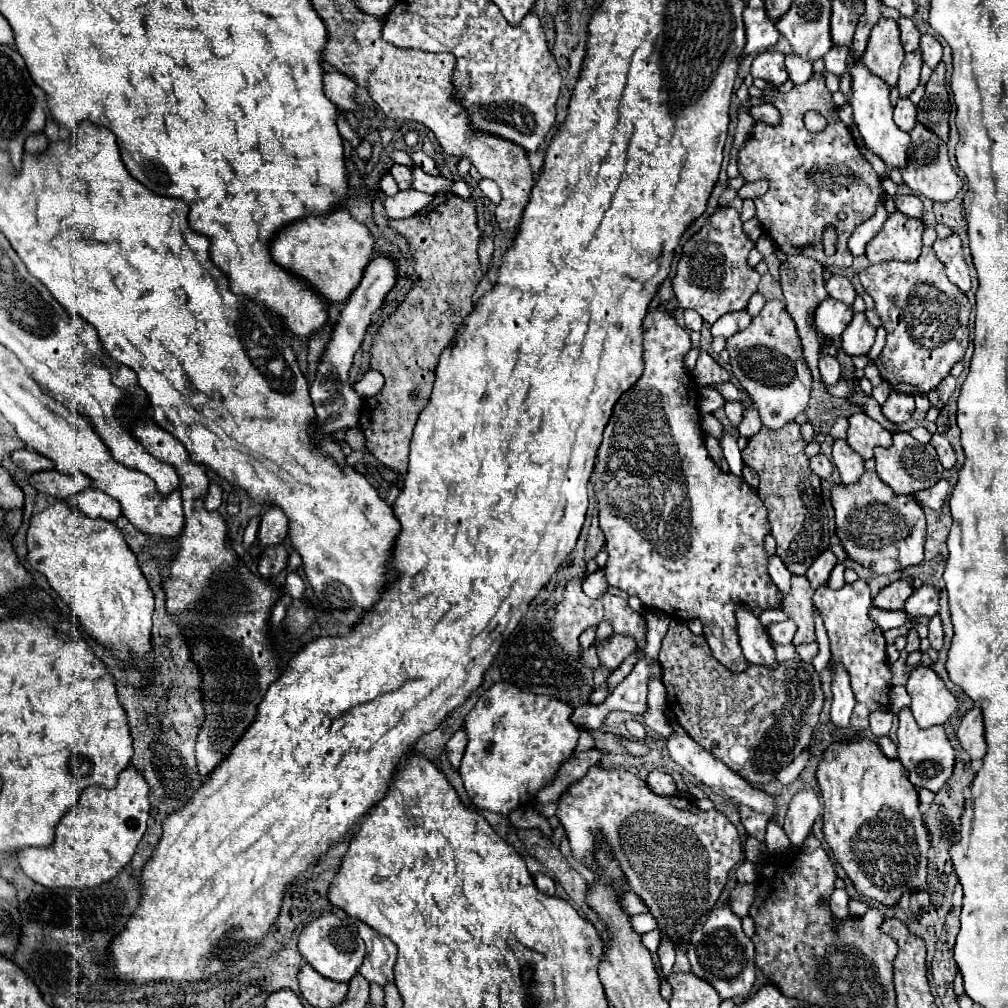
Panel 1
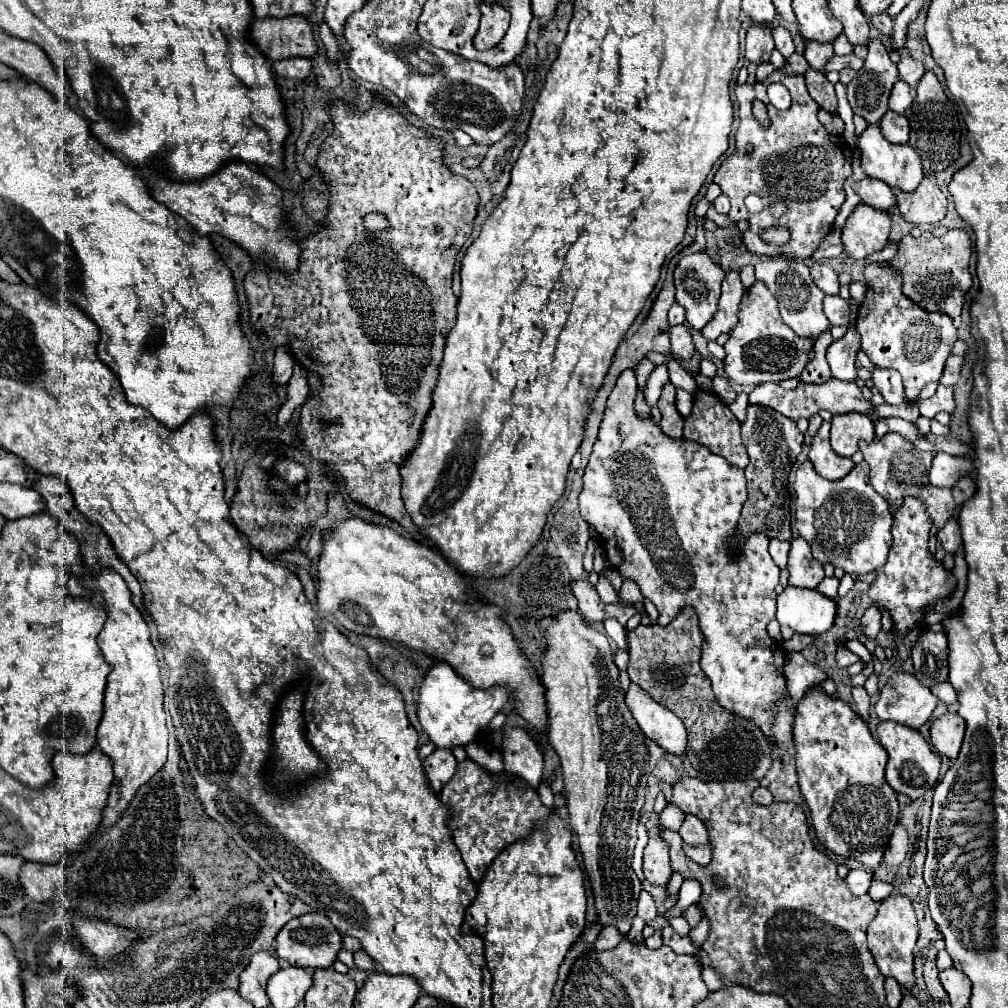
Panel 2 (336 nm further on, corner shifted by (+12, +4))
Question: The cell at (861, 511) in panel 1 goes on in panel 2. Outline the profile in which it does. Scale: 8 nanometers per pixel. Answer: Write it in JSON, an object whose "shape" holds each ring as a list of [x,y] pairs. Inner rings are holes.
{"shape":[[[804,461],[796,471],[796,529],[804,537],[816,561],[830,563],[850,575],[864,575],[876,571],[886,563],[892,547],[892,513],[884,497],[880,497],[868,483],[868,463],[858,463],[840,481],[828,481],[816,475],[810,461]]]}

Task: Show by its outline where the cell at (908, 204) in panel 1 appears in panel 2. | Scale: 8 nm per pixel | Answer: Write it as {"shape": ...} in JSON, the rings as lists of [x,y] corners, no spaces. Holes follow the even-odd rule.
{"shape":[[[866,177],[862,181],[856,181],[852,185],[852,189],[862,199],[862,203],[866,203],[866,205],[870,205],[874,209],[888,211],[890,207],[896,205],[896,197],[892,195],[892,189],[886,183],[882,183],[880,179]]]}

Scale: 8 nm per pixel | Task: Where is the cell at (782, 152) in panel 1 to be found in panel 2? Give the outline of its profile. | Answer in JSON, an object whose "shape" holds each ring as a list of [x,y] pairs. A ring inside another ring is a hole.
{"shape":[[[776,69],[766,81],[744,83],[736,85],[734,89],[738,99],[738,113],[740,113],[740,127],[736,131],[736,149],[730,157],[726,157],[720,169],[714,175],[714,183],[720,185],[722,193],[730,199],[730,213],[732,221],[748,221],[748,229],[744,231],[744,245],[750,253],[760,257],[790,257],[790,259],[808,259],[820,245],[820,241],[830,233],[834,219],[844,203],[844,189],[842,183],[846,177],[852,175],[850,165],[850,147],[840,135],[832,135],[826,127],[818,121],[818,103],[806,91],[804,75],[784,75]],[[770,83],[782,83],[790,95],[794,109],[778,111],[770,105],[766,97],[766,87]],[[762,101],[768,109],[770,125],[762,127],[752,113],[752,103]],[[746,145],[754,145],[754,151],[748,155]],[[756,193],[764,201],[764,211],[760,215],[750,215],[744,207],[746,195]],[[782,201],[788,207],[788,213],[782,217],[772,217],[770,203]],[[772,225],[788,225],[792,239],[782,247],[772,247],[760,239],[760,231]]]}

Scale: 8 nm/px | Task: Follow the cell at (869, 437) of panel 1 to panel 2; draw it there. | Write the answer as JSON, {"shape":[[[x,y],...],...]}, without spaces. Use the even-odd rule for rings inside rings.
{"shape":[[[862,413],[834,415],[830,429],[832,449],[840,457],[852,457],[858,451],[858,441],[874,439],[874,423]]]}

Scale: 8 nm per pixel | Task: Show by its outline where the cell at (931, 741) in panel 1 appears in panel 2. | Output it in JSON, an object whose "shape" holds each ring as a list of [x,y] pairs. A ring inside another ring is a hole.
{"shape":[[[882,721],[876,727],[878,741],[888,751],[888,763],[886,763],[886,781],[896,793],[908,795],[912,801],[920,799],[926,791],[930,791],[940,773],[940,757],[930,749],[930,745],[924,741],[924,737],[906,725],[898,725],[894,721]]]}

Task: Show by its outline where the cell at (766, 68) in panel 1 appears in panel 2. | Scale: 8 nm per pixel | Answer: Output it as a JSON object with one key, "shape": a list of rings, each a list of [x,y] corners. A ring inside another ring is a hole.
{"shape":[[[752,25],[746,33],[746,59],[752,63],[764,63],[770,59],[774,49],[772,31],[762,25]]]}

